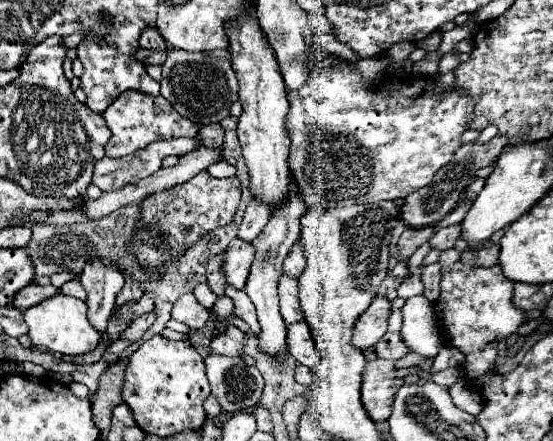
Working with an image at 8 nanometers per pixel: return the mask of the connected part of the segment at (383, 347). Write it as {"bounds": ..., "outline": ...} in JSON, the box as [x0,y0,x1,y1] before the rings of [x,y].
{"bounds":[375,332,409,360],"outline":[[[387,332],[387,334],[375,344],[375,352],[377,352],[379,358],[399,360],[399,358],[403,358],[403,356],[409,352],[409,348],[403,344],[403,340],[401,340],[401,336],[399,336],[397,332],[395,332],[395,334]]]}

